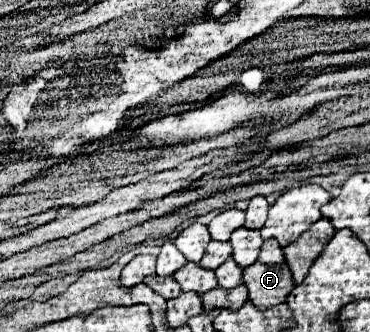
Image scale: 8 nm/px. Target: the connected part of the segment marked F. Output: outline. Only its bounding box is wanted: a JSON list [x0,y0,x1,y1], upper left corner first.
[244,239,294,311]

